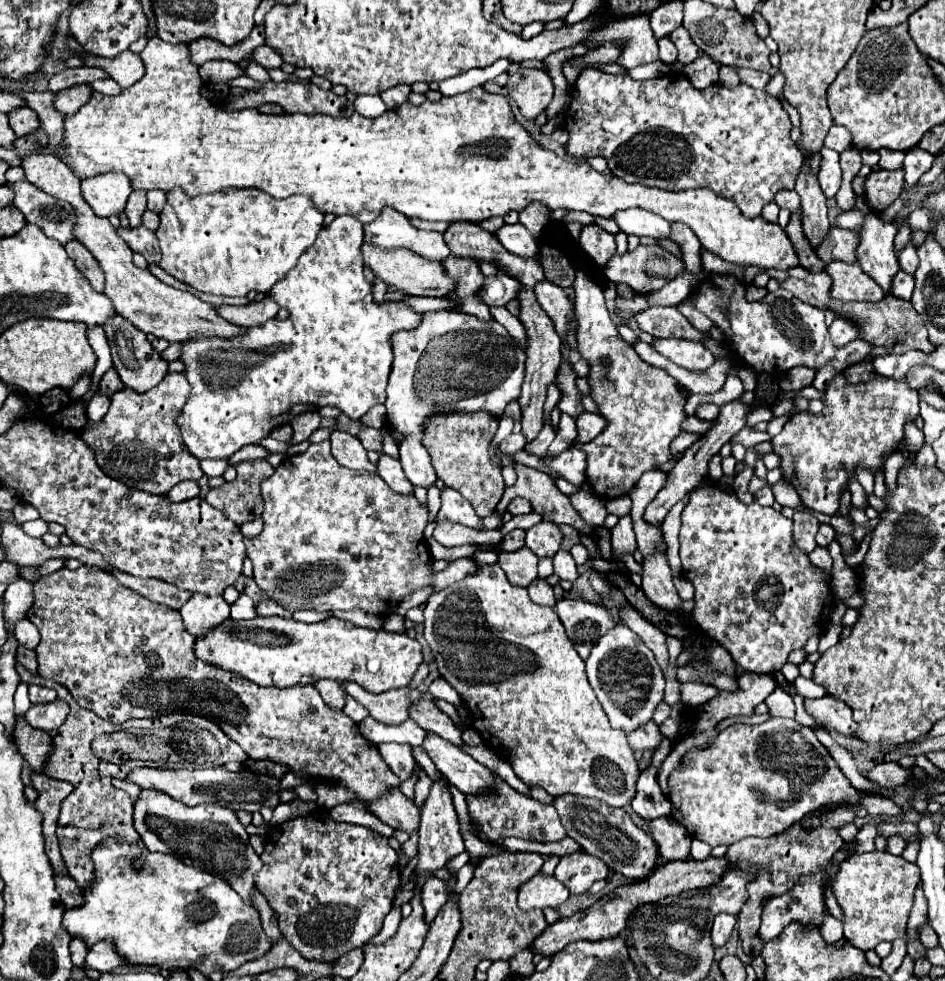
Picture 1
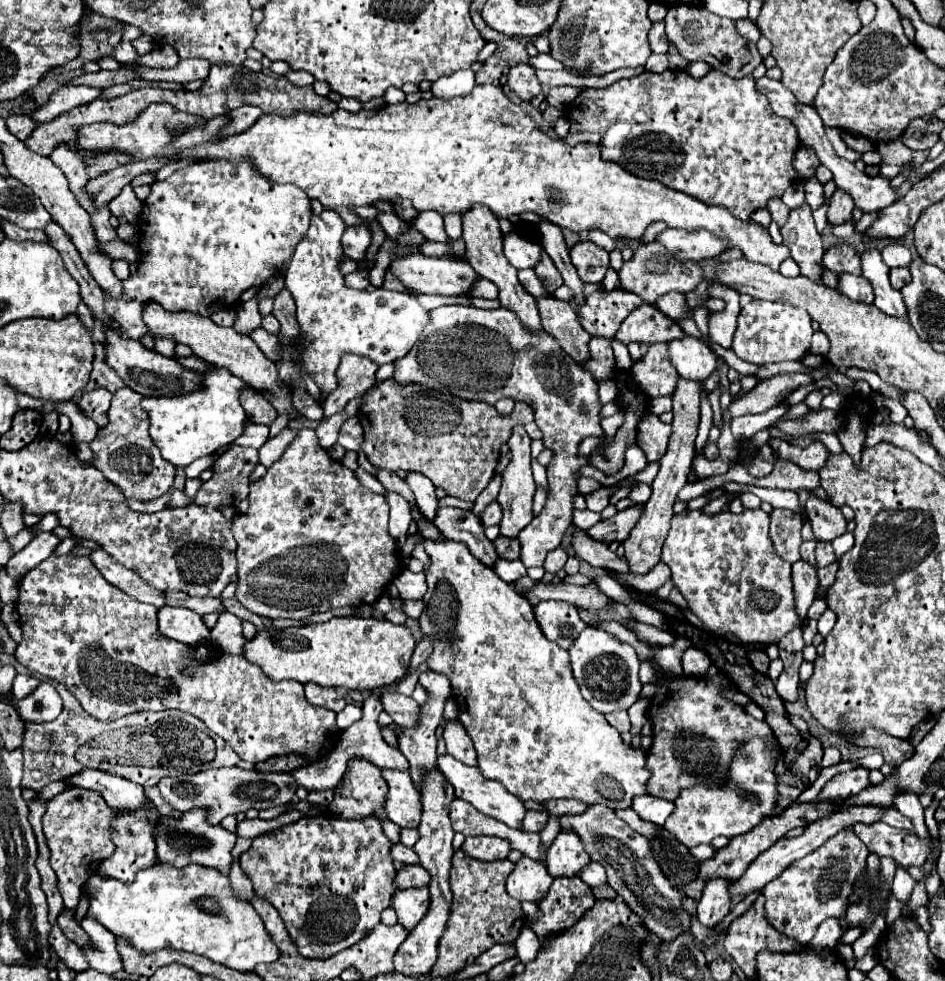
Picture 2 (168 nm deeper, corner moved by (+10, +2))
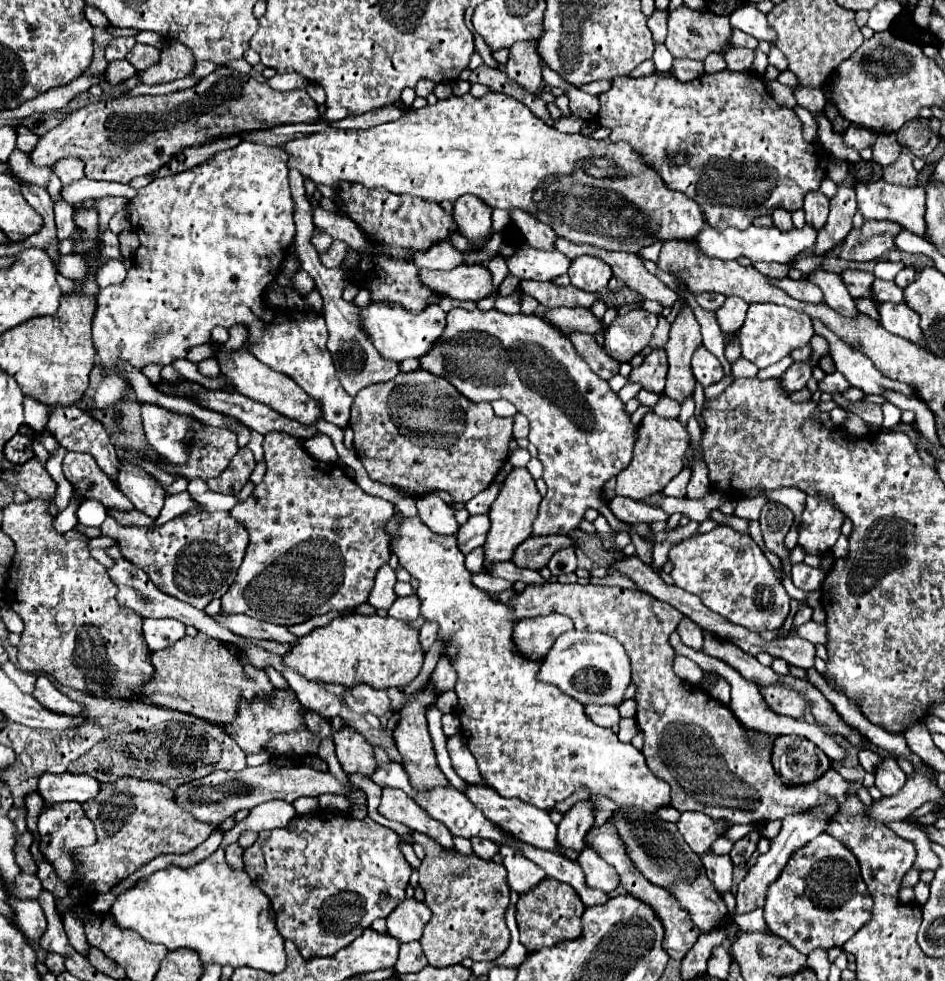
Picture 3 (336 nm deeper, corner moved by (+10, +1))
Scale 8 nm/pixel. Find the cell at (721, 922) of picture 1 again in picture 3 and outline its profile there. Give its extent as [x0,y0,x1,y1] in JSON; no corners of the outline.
[701,852,733,892]

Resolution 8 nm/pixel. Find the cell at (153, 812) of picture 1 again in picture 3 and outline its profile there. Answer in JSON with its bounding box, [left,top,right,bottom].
[37,774,99,802]

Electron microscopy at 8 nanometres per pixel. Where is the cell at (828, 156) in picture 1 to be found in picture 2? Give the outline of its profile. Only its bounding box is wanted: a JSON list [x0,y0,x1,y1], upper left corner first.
[805,177,823,209]

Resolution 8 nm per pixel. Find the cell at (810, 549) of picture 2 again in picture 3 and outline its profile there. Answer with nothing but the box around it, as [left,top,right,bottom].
[791,564,825,592]

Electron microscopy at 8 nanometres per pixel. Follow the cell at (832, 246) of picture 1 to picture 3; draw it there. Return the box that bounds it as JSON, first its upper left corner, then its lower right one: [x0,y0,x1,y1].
[841,270,879,306]

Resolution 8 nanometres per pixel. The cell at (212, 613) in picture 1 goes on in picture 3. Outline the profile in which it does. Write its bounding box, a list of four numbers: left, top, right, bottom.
[143,618,185,652]

